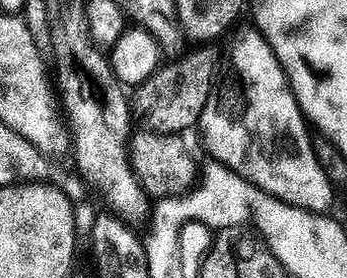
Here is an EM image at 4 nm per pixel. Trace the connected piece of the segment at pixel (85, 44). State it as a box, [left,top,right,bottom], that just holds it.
[75,25,153,224]

